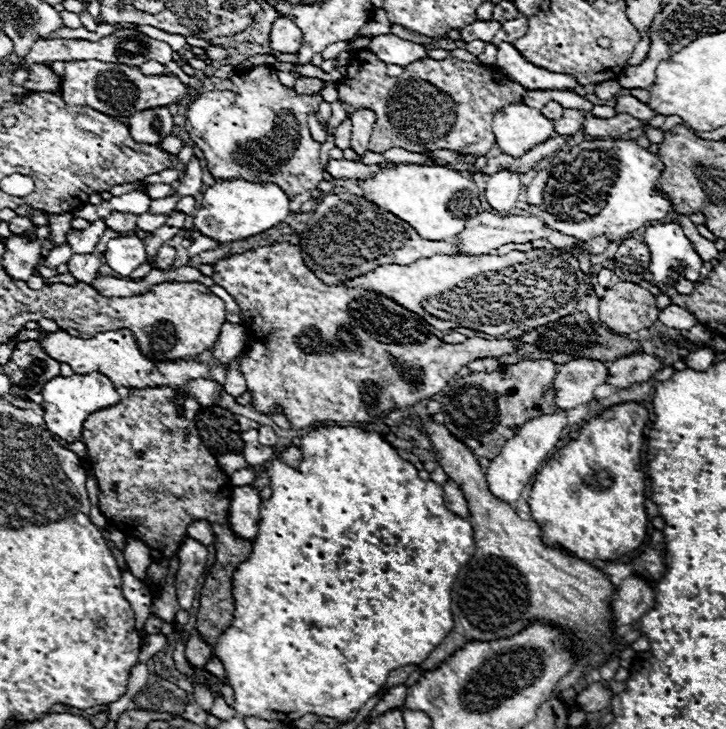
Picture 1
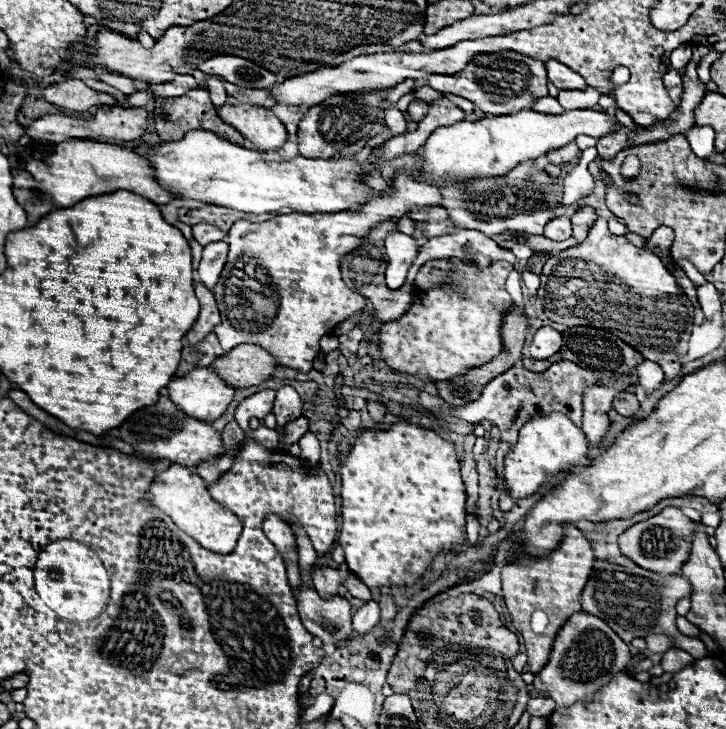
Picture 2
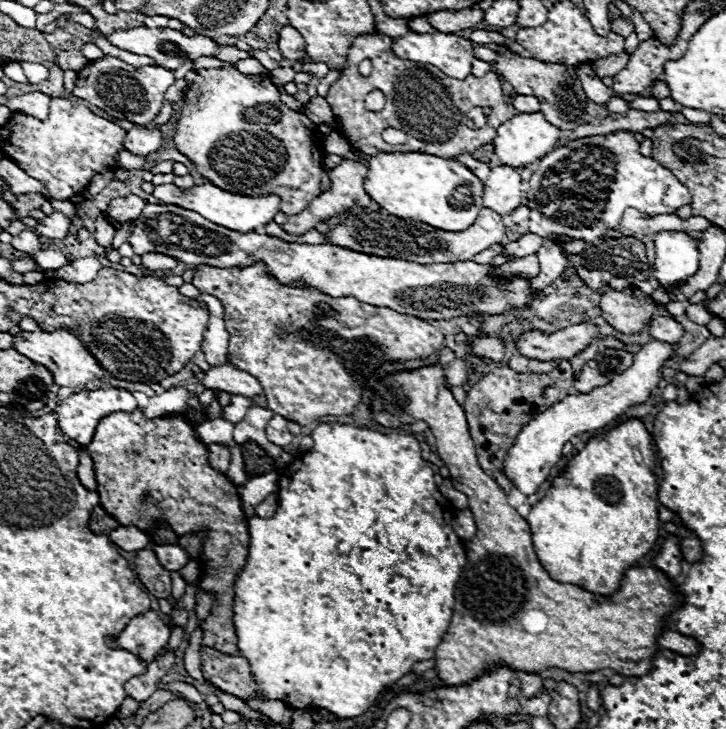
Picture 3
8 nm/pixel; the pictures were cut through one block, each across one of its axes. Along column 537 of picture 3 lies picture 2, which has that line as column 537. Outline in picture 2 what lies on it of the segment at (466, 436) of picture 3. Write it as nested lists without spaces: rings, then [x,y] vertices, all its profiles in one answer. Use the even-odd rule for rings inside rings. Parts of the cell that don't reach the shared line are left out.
[[[562,524],[562,530],[564,530],[562,542],[548,556],[536,558],[520,552],[510,564],[502,566],[502,590],[504,590],[506,608],[512,616],[516,630],[522,632],[526,654],[528,654],[528,668],[532,674],[538,674],[546,666],[554,638],[558,630],[564,626],[564,622],[574,612],[582,610],[580,592],[584,590],[584,584],[588,582],[596,560],[592,544],[574,524]],[[534,610],[544,610],[550,618],[550,624],[544,634],[534,634],[530,630],[530,614]]]

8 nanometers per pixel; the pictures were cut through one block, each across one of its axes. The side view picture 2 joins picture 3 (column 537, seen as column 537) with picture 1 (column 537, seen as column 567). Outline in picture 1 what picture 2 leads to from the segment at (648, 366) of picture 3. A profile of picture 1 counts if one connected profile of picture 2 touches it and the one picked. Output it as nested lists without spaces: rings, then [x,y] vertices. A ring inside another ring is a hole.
[[[554,412],[554,414],[544,414],[538,416],[534,420],[528,420],[514,438],[510,438],[504,448],[500,450],[500,454],[490,460],[490,468],[486,470],[486,478],[488,478],[488,488],[490,492],[498,498],[504,500],[508,504],[514,504],[524,486],[530,484],[530,480],[536,476],[536,472],[540,470],[540,466],[544,464],[544,460],[552,454],[552,450],[556,448],[562,430],[568,426],[568,418],[566,412]]]

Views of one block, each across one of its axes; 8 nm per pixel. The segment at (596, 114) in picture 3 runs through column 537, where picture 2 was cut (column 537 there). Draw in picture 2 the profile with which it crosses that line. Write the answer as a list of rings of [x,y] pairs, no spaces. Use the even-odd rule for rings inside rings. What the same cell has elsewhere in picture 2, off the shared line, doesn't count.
[[[502,50],[492,54],[476,54],[462,72],[452,76],[430,76],[426,80],[428,86],[440,92],[452,92],[470,100],[474,106],[484,110],[486,114],[512,114],[522,108],[530,108],[532,100],[546,96],[546,66],[540,60],[524,56],[514,50]]]

